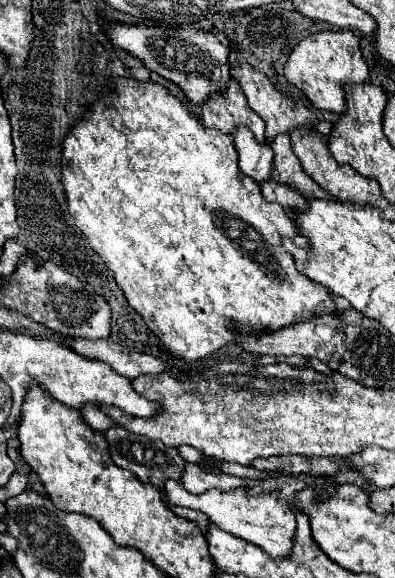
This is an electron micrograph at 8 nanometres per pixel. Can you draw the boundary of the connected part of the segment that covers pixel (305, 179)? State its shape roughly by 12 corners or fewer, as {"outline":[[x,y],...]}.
{"outline":[[278,136],[272,178],[304,198],[336,200],[304,170],[290,146],[290,136]]}

